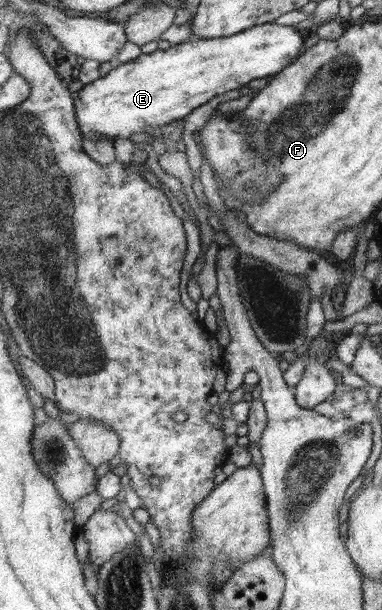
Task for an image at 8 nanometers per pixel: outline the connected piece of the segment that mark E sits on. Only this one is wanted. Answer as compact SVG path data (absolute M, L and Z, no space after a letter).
M266 23L232 36L194 38L190 42L173 45L167 51L157 49L152 54L142 54L126 64L114 64L109 74L100 76L74 95L76 121L79 122L80 132L88 140L96 141L102 137L114 141L119 138L129 139L136 133L149 133L156 130L156 127L165 127L178 119L184 120L194 108L208 103L214 97L248 86L252 80L268 79L269 76L280 73L292 64L293 58L300 57L300 47L307 35L294 26Z

